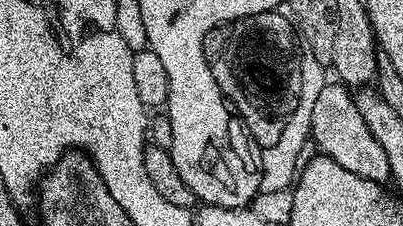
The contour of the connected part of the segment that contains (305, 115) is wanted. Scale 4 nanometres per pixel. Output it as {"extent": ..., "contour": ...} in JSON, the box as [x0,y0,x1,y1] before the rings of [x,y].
{"extent":[259,46,329,194],"contour":[[[303,46],[299,51],[301,64],[301,96],[297,100],[297,108],[293,108],[293,116],[285,124],[285,128],[278,138],[277,144],[262,147],[259,159],[261,160],[261,180],[259,181],[259,194],[279,194],[290,191],[297,181],[297,175],[304,161],[303,149],[309,146],[311,136],[311,121],[313,120],[313,100],[321,93],[321,88],[327,85],[329,78],[325,76],[325,67],[313,56],[313,51]]]}

